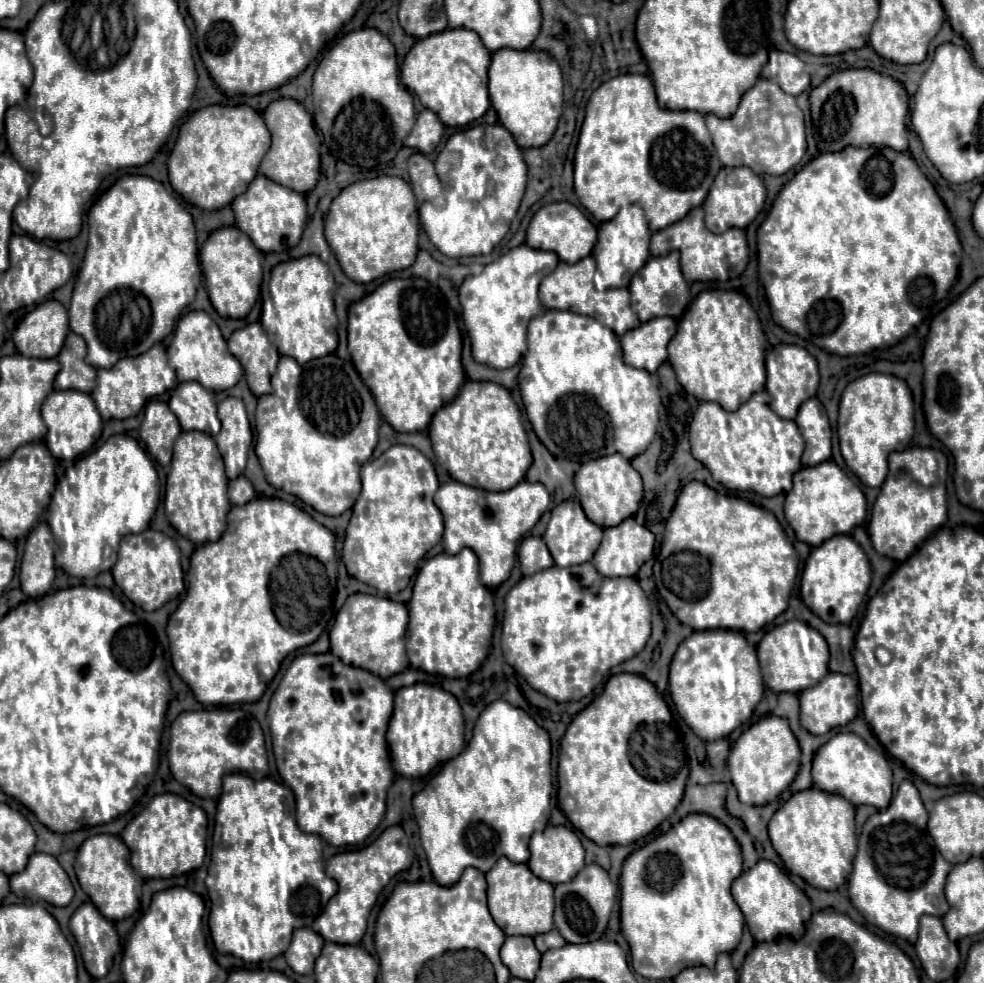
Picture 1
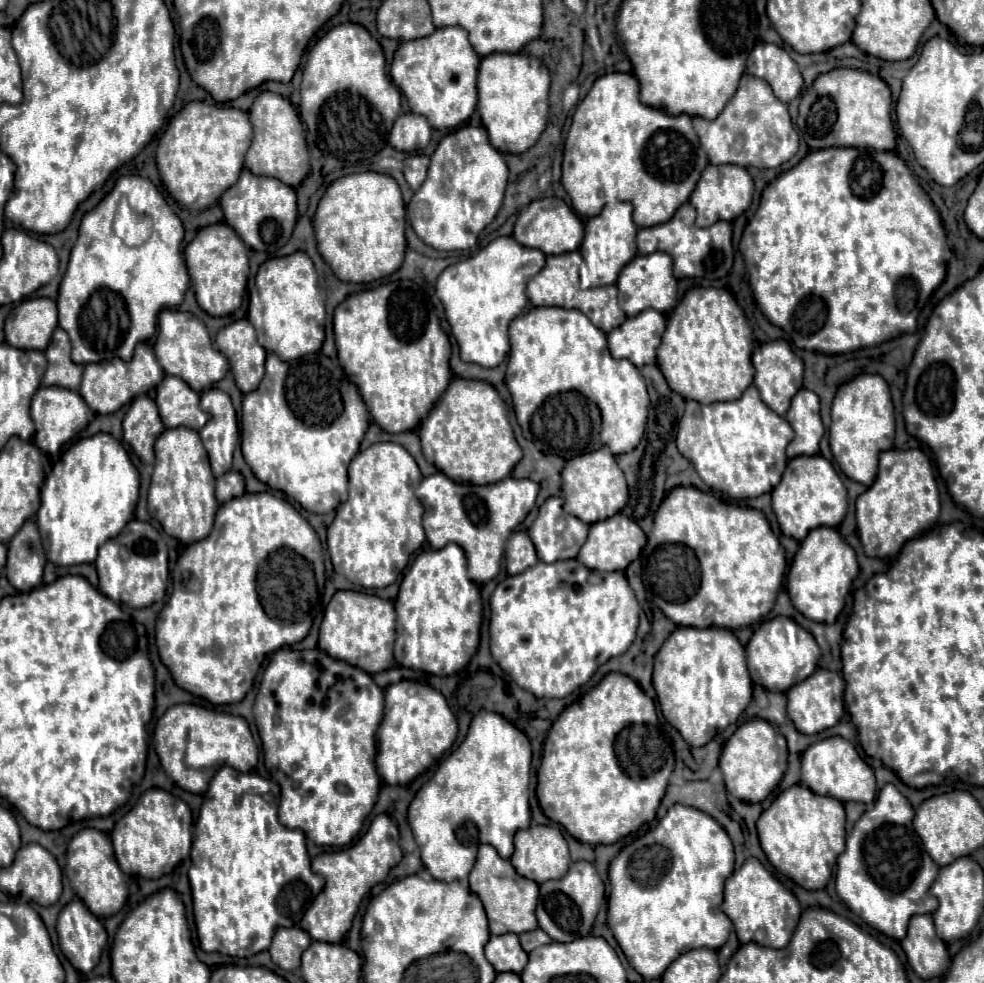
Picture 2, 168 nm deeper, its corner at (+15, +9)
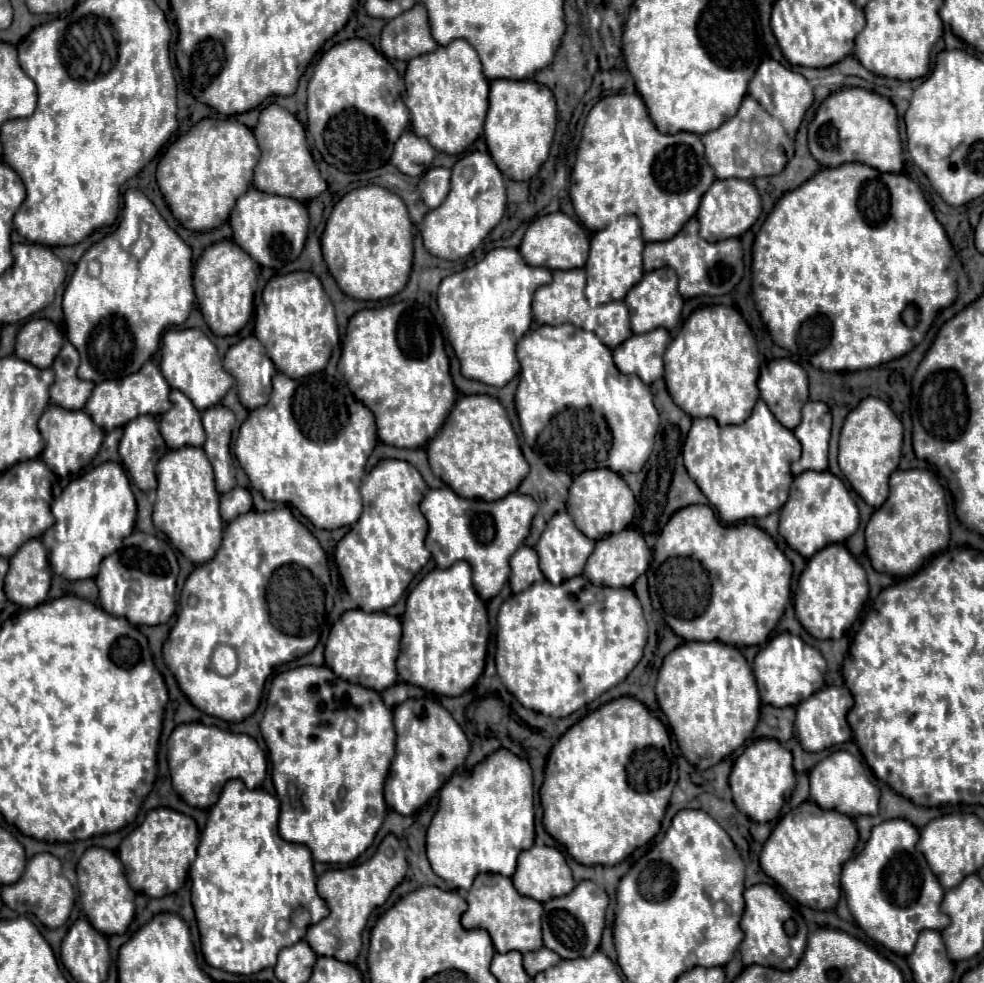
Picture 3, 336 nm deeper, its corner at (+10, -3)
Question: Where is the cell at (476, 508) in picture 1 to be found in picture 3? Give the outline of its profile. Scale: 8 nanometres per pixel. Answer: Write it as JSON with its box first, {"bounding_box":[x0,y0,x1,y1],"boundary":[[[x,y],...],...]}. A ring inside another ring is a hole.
{"bounding_box":[420,486,536,602],"boundary":[[[448,486],[428,490],[420,504],[420,512],[426,516],[428,522],[426,548],[440,568],[448,568],[458,560],[466,560],[472,566],[474,590],[484,602],[488,602],[506,584],[510,576],[508,560],[530,534],[530,524],[536,510],[536,502],[530,496],[518,492],[510,492],[502,500],[486,502],[456,496],[454,490]]]}

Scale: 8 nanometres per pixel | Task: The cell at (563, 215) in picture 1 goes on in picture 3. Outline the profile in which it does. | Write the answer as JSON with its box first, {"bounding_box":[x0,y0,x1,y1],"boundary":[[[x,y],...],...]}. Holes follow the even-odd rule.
{"bounding_box":[518,212,590,270],"boundary":[[[554,212],[554,214],[536,218],[528,226],[518,250],[528,264],[544,266],[548,270],[570,270],[570,268],[582,268],[586,264],[590,238],[578,222],[568,218],[564,212]]]}

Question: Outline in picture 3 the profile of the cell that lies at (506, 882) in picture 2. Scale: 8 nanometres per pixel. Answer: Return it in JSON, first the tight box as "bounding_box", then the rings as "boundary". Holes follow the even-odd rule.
{"bounding_box":[462,872,542,954],"boundary":[[[486,872],[478,874],[472,884],[472,890],[468,894],[468,910],[462,916],[462,926],[488,930],[492,944],[500,954],[506,954],[510,950],[518,950],[524,954],[542,948],[540,916],[542,916],[542,904],[538,900],[518,894],[510,878]]]}

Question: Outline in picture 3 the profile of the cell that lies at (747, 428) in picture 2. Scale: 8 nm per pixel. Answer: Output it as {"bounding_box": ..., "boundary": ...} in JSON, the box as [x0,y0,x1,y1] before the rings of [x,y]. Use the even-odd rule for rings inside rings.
{"bounding_box":[682,400,800,522],"boundary":[[[764,400],[756,402],[750,418],[742,424],[720,426],[714,418],[694,418],[684,444],[684,452],[682,452],[684,466],[690,478],[698,484],[702,494],[718,510],[724,522],[738,522],[744,518],[762,518],[772,512],[778,512],[784,506],[788,498],[788,488],[792,484],[790,464],[798,460],[798,456],[800,456],[798,438],[794,436],[792,430],[778,424],[778,420],[768,410]]]}

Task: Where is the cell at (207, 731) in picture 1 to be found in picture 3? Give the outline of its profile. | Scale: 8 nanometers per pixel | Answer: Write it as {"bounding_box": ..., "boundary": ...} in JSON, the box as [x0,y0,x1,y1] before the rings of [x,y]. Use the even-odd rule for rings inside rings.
{"bounding_box":[168,722,266,808],"boundary":[[[190,722],[190,724],[180,724],[174,728],[174,732],[168,738],[168,766],[170,766],[170,776],[172,776],[172,786],[174,790],[184,798],[194,808],[210,808],[218,802],[220,790],[226,780],[238,778],[246,784],[246,788],[260,788],[262,780],[266,778],[266,756],[262,748],[256,744],[256,740],[248,734],[234,734],[234,732],[224,732],[218,726],[206,726],[202,722]]]}

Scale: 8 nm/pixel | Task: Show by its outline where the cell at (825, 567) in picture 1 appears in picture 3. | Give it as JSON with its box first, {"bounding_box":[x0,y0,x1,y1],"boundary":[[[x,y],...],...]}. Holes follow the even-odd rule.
{"bounding_box":[794,544,868,640],"boundary":[[[828,544],[822,552],[816,552],[804,572],[798,578],[798,590],[794,594],[796,618],[814,638],[828,640],[840,638],[856,620],[868,598],[868,580],[864,568],[848,552],[844,544]]]}

